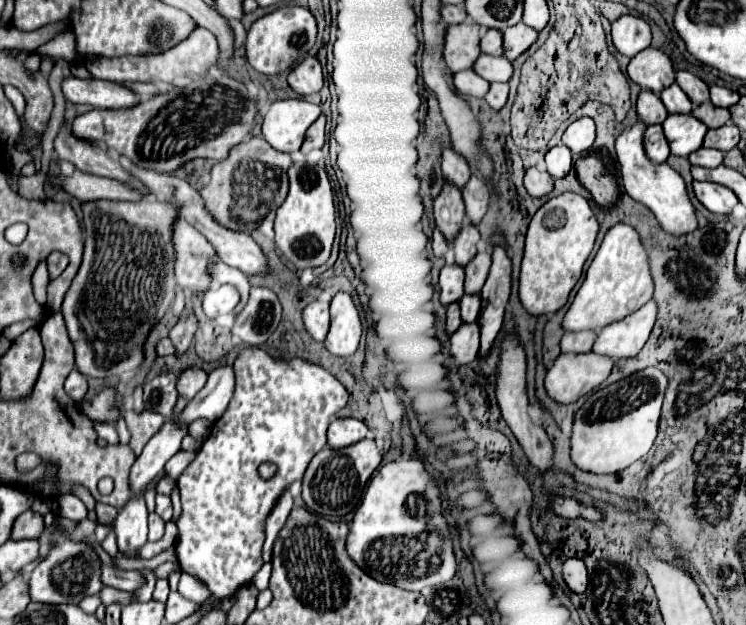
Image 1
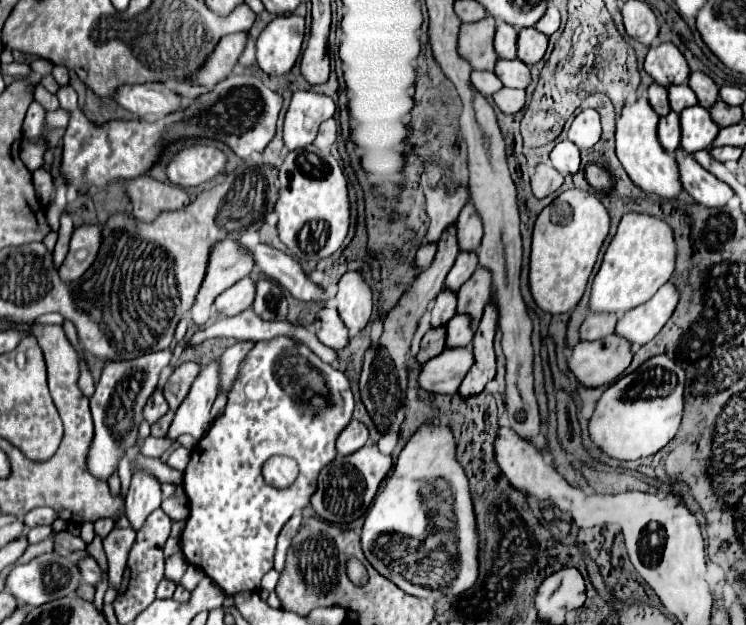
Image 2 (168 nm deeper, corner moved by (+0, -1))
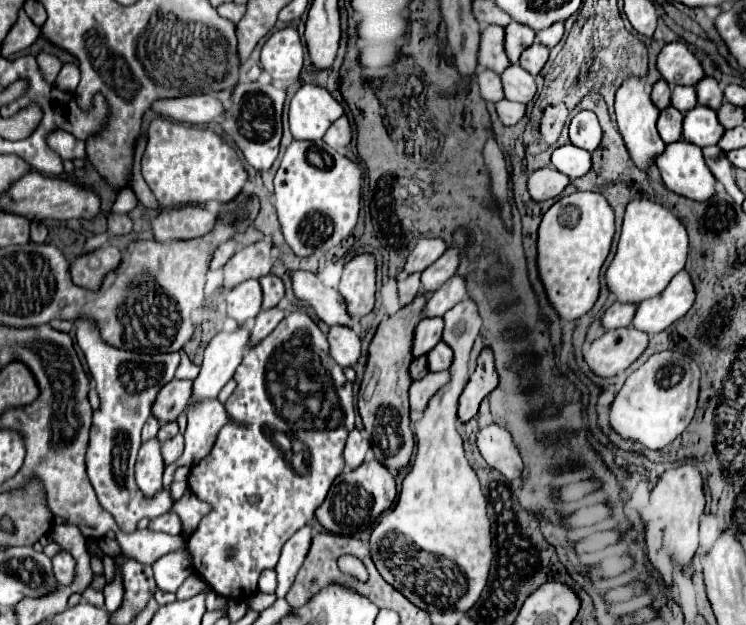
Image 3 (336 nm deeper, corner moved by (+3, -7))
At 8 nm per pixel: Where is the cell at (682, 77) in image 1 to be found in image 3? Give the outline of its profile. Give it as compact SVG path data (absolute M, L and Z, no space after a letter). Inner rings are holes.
M702 78L696 84L696 94L698 94L698 104L718 110L720 102L722 102L722 90L714 78Z

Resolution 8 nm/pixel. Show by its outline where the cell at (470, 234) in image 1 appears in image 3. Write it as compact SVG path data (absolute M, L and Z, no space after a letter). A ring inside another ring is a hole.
M454 274L450 280L446 280L430 298L426 304L424 316L444 316L450 308L454 308L460 300L464 300L466 294L466 280L458 274Z

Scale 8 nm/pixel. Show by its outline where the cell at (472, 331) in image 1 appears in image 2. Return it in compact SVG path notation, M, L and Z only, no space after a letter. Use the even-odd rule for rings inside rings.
M445 348L421 368L419 388L433 394L455 394L471 366L473 352L469 348Z

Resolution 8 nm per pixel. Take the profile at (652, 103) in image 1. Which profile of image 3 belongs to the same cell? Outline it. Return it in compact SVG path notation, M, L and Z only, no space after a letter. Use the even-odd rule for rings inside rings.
M658 80L654 84L654 90L652 90L652 102L656 104L658 110L664 110L670 106L670 88L664 80Z

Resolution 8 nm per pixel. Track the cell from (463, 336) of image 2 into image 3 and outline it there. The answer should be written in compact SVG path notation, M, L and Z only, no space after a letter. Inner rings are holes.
M438 342L428 352L428 368L430 372L438 372L438 370L448 370L450 366L452 366L452 350L448 348L448 344Z

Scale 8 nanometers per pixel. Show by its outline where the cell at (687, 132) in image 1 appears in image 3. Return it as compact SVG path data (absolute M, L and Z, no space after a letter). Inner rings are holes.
M696 106L684 114L684 130L682 138L690 144L696 144L700 148L718 144L722 138L724 128L720 126L716 112L706 106Z

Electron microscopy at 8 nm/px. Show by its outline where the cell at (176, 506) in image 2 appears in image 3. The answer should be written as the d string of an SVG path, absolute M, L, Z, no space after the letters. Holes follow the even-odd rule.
M186 492L180 500L174 502L172 512L176 512L180 516L182 536L190 536L196 530L200 518L208 512L208 504L200 502L192 492Z

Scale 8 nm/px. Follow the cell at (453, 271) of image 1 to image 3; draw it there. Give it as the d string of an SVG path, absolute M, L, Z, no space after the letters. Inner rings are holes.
M422 318L420 324L416 326L416 336L412 346L414 358L428 354L442 340L442 330L444 330L442 318Z

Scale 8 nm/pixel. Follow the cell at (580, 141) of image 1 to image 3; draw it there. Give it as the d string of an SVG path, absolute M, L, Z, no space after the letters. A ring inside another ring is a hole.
M582 110L578 112L572 122L570 122L570 142L574 146L580 146L588 152L596 150L600 144L602 132L600 132L600 124L594 112L590 110Z

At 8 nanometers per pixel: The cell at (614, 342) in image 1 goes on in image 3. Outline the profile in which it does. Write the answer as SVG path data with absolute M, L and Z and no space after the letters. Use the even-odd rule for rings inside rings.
M682 270L670 280L670 284L660 296L644 300L638 306L632 326L648 336L654 336L666 330L678 318L682 318L692 304L694 304L694 286L690 276Z

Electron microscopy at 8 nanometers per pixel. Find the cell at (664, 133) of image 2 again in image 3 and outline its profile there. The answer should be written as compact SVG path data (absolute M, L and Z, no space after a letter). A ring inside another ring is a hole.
M668 106L666 110L660 112L658 132L660 132L660 138L664 140L664 144L672 144L682 138L682 118L684 118L684 114L672 106Z

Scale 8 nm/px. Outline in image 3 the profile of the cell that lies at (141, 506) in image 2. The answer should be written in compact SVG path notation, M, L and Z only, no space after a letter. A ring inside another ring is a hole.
M156 438L142 442L134 472L136 472L136 486L140 486L140 492L146 498L152 498L158 492L162 492L164 462L162 462L162 454L160 454L160 442Z

